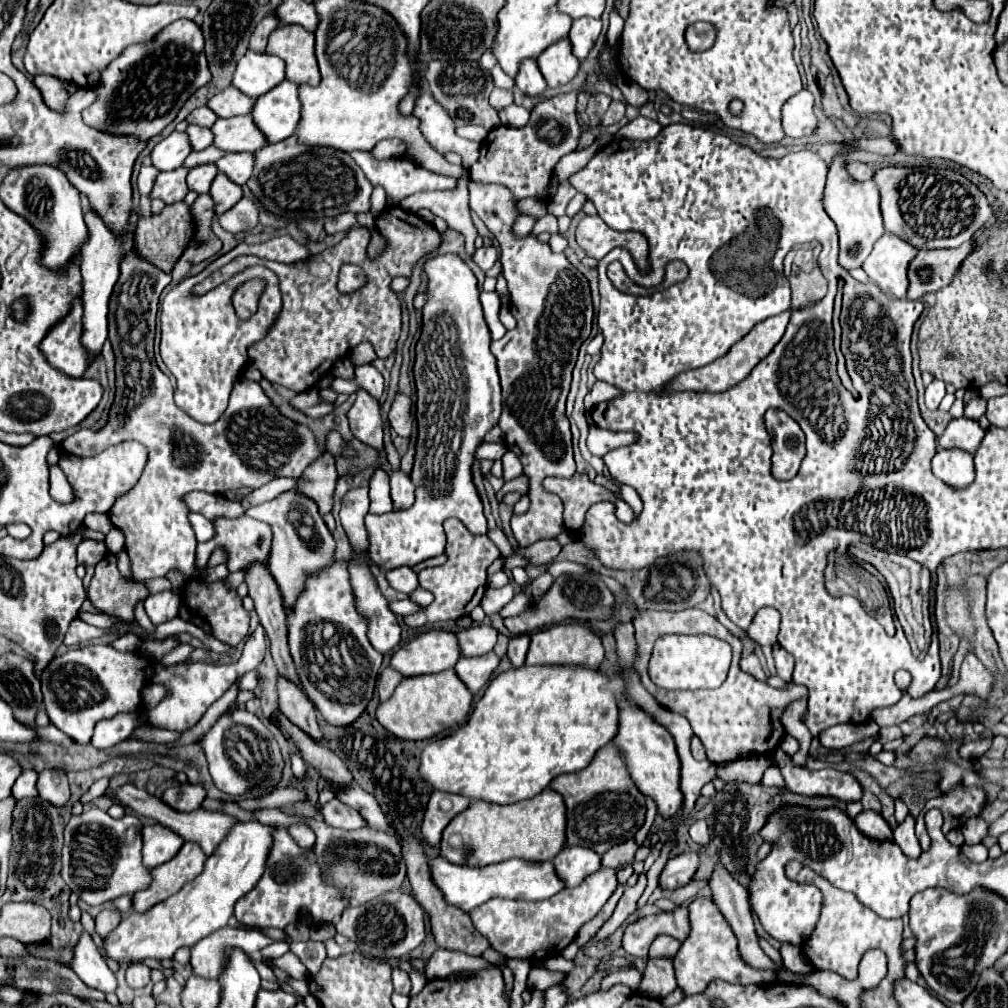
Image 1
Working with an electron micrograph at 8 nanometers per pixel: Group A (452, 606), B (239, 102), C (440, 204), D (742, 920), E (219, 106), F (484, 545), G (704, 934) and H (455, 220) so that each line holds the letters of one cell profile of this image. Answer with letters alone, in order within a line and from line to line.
A F
B E
C H
D
G

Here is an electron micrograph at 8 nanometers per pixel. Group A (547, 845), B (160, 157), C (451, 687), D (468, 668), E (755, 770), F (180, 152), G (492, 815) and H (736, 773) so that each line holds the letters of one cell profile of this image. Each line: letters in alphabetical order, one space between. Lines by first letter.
A G
B F
C
D
E H

